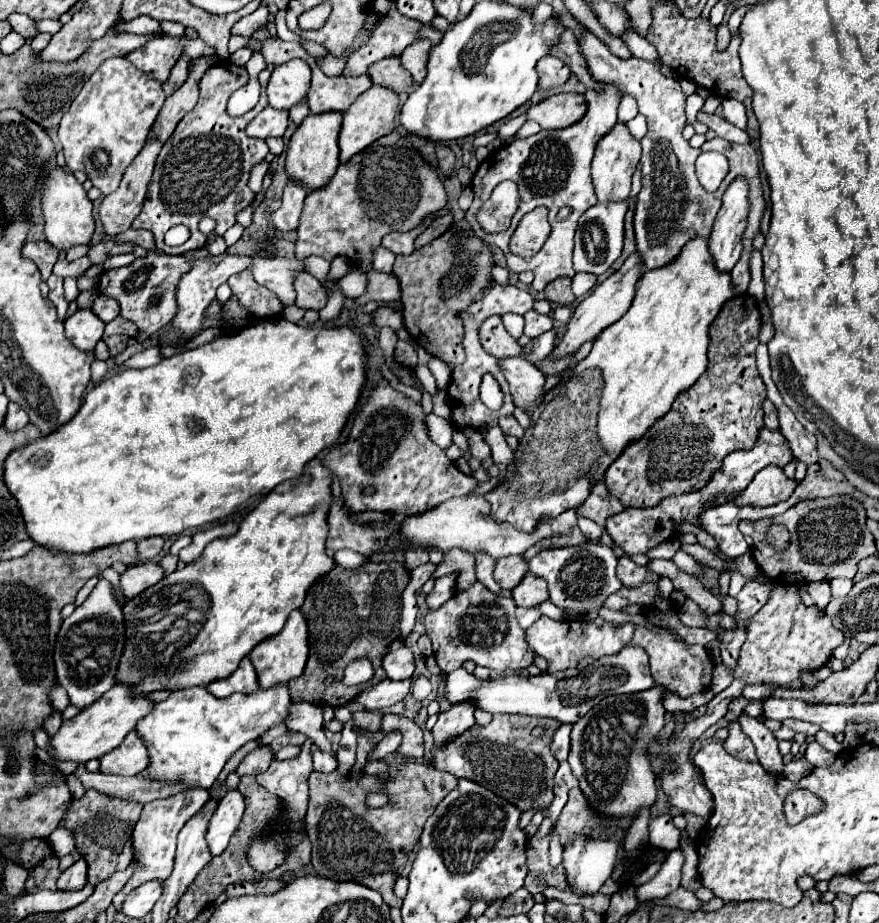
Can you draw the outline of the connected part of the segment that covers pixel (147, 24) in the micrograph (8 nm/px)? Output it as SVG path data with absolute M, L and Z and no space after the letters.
M140 16L132 22L118 22L114 28L112 28L114 34L118 32L132 32L132 34L164 34L160 26L160 22L156 22L154 18L148 18L148 16Z

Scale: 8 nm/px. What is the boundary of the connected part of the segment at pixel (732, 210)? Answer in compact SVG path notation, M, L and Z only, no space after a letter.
M734 180L724 194L722 208L714 220L712 234L708 238L708 250L720 272L730 272L742 252L742 234L746 230L746 184Z

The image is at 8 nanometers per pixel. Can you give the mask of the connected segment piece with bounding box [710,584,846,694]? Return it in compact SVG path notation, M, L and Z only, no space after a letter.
M776 584L770 600L748 624L748 638L740 650L736 666L728 668L726 664L716 664L712 670L710 690L714 694L722 692L734 678L740 678L744 684L788 684L800 678L802 670L816 670L824 666L830 660L832 650L844 640L846 636L830 624L826 614L820 614L818 608L804 606L798 584Z

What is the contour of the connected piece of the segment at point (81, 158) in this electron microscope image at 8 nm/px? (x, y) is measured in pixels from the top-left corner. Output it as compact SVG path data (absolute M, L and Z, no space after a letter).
M126 58L102 62L98 72L90 76L76 96L58 128L68 168L86 172L88 180L92 180L104 196L112 194L122 180L124 170L144 148L162 104L164 92L160 90L158 80L146 76Z

